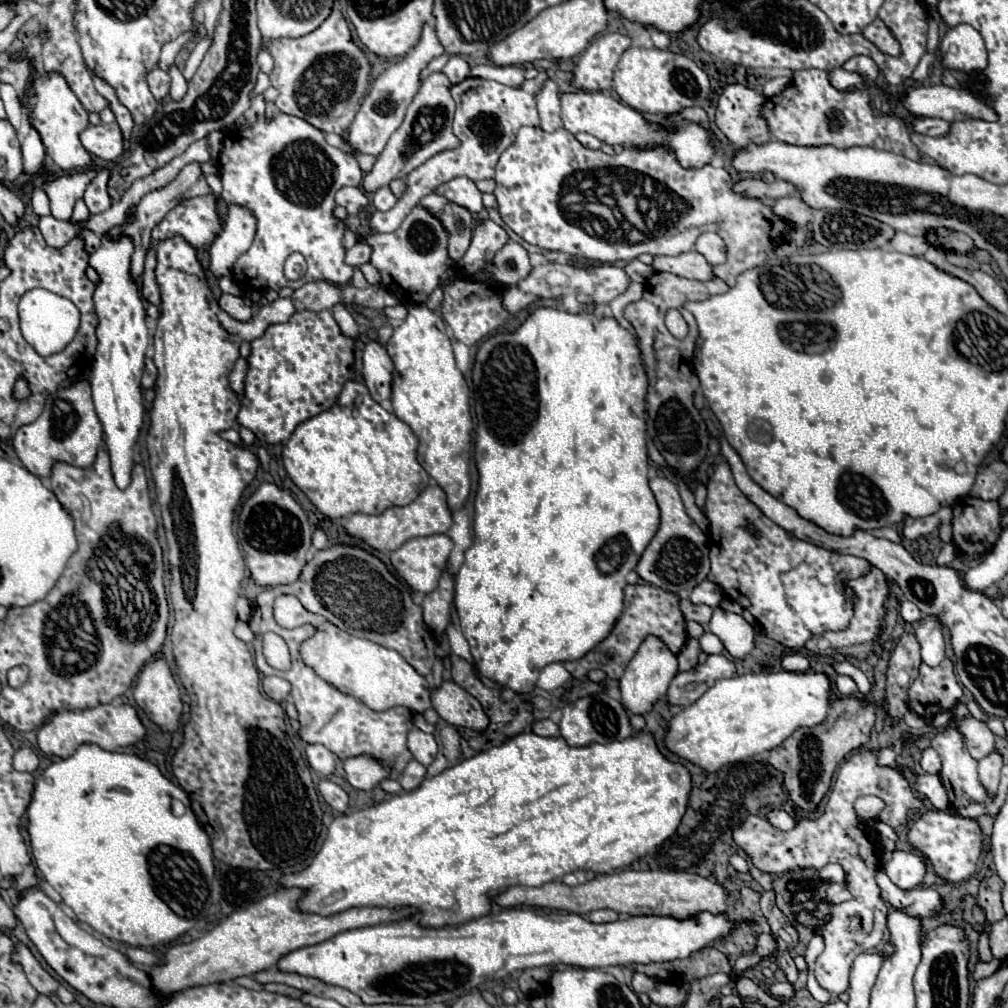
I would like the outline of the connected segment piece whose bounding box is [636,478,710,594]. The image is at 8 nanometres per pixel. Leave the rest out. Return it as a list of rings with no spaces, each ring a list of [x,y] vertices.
[[[652,478],[650,488],[656,496],[662,516],[660,516],[660,528],[658,528],[656,536],[650,540],[644,554],[640,556],[642,562],[638,562],[638,566],[636,566],[636,574],[642,580],[650,582],[652,586],[664,588],[674,594],[686,594],[696,584],[706,580],[706,576],[710,572],[708,536],[688,518],[676,484],[672,484],[666,478]]]

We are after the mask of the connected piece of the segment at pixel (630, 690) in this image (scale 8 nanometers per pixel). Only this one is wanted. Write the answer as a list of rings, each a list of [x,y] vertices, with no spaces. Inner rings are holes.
[[[646,636],[644,642],[640,644],[636,656],[628,662],[624,676],[620,678],[620,694],[622,694],[622,704],[630,714],[644,714],[652,710],[652,704],[658,702],[666,690],[670,680],[678,672],[678,660],[676,654],[670,652],[670,648],[656,636]]]

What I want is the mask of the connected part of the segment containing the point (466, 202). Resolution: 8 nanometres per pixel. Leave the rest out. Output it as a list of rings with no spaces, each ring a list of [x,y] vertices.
[[[454,178],[450,182],[444,182],[440,188],[436,188],[436,194],[444,196],[448,202],[468,208],[470,212],[482,210],[482,192],[468,178]]]

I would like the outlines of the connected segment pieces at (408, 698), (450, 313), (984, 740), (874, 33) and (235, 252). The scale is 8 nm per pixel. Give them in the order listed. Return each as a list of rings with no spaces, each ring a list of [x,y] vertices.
[[[312,614],[310,624],[314,624],[318,632],[302,644],[300,654],[304,662],[312,666],[312,670],[328,684],[336,686],[344,694],[362,700],[368,708],[376,712],[384,712],[394,706],[406,706],[408,710],[420,714],[432,706],[428,682],[396,650],[388,650],[370,640],[342,632],[316,614]]]
[[[456,276],[452,280],[444,280],[440,288],[444,290],[442,318],[446,326],[454,332],[454,338],[466,346],[472,346],[482,338],[490,336],[492,332],[502,328],[506,320],[512,318],[512,314],[502,306],[502,292],[484,280]]]
[[[966,718],[966,720],[958,720],[956,724],[974,760],[982,760],[984,756],[994,752],[994,734],[984,722],[976,718]]]
[[[876,18],[870,26],[864,28],[864,38],[870,40],[884,54],[900,56],[900,44],[896,42],[896,38],[892,36],[892,32],[886,28],[886,24],[880,18]]]
[[[242,206],[228,208],[228,220],[210,246],[210,272],[220,278],[232,272],[234,260],[246,252],[256,234],[256,218]]]

